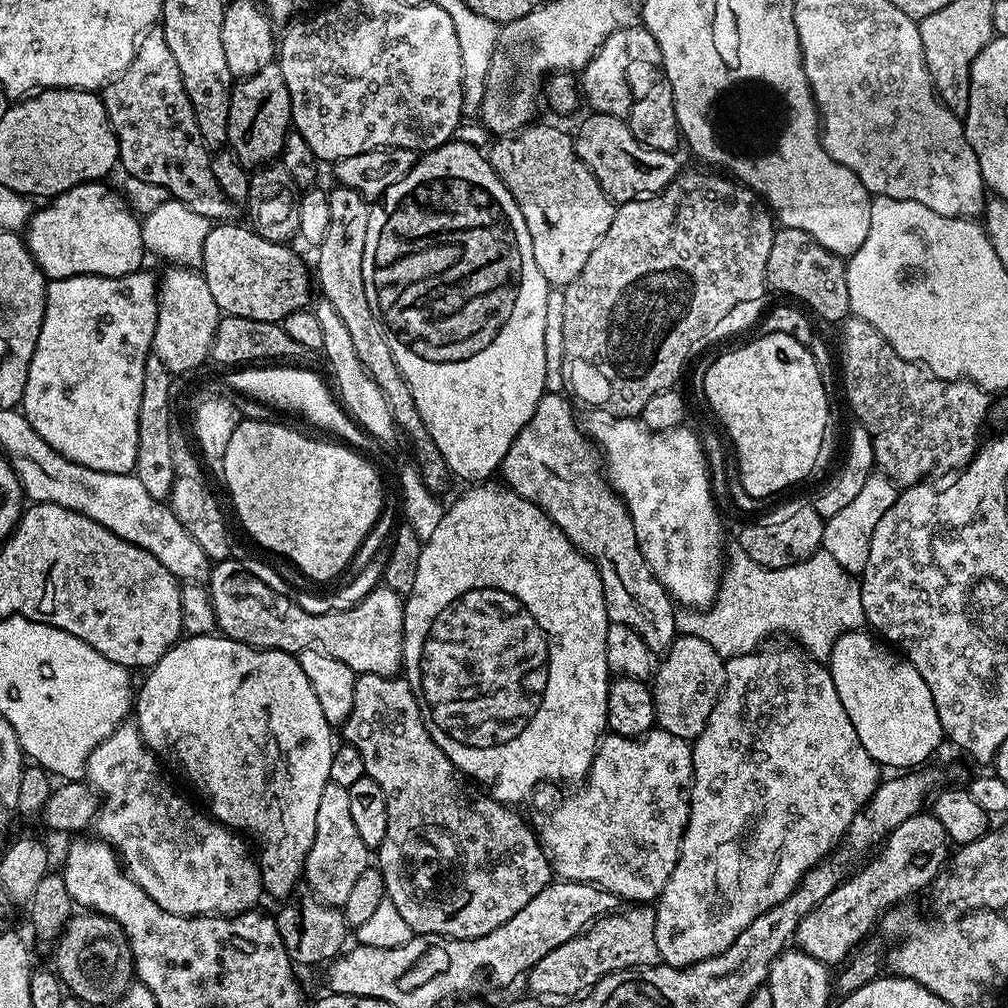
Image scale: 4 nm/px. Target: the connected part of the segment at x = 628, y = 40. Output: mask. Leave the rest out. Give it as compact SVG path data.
M634 23L628 28L614 30L614 34L610 34L610 38L602 42L594 58L579 73L578 87L583 103L589 104L592 112L627 117L634 99L632 72L637 72L640 76L652 76L655 72L659 73L661 68L660 47L648 28Z

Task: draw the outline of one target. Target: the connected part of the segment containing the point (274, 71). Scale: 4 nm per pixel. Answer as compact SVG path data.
M270 63L233 87L227 147L241 164L264 166L275 161L284 150L284 139L291 128L290 90L286 90L286 78L282 78L279 63Z

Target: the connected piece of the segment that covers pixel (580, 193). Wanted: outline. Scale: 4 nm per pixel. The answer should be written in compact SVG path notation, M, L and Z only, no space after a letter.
M533 122L527 128L521 128L519 132L514 132L510 136L499 137L495 143L487 149L487 158L492 164L492 169L498 174L498 178L502 178L506 190L510 190L518 210L522 210L522 218L526 218L526 230L530 230L530 246L534 246L534 262L538 262L538 270L542 270L542 274L548 279L549 285L567 286L574 278L578 278L582 266L586 266L586 258L590 258L590 254L594 254L594 246L598 246L598 242L602 240L606 230L610 230L610 222L614 218L617 205L604 193L598 178L594 178L594 174L586 166L586 162L582 162L582 158L578 158L573 137L569 133L567 136L562 129L555 128L552 124Z

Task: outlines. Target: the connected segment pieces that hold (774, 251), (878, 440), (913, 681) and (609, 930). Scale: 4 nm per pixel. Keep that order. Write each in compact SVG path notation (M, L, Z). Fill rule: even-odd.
M780 226L773 231L770 258L766 258L766 278L771 291L773 288L784 295L781 297L801 300L796 302L809 313L817 312L824 320L840 322L849 315L850 290L846 290L845 261L826 250L826 246L814 242L814 238L802 230Z
M852 316L843 321L844 345L838 348L838 364L844 367L844 396L859 423L870 434L876 468L897 486L918 484L932 478L935 472L963 470L975 458L981 443L980 427L988 416L989 393L969 380L940 380L927 368L902 358L862 318Z
M864 630L844 632L834 642L832 652L826 661L828 672L834 678L834 690L838 690L838 698L842 698L842 706L846 709L846 714L850 718L850 723L854 725L854 730L858 733L862 746L866 746L866 754L870 754L870 758L874 758L877 764L883 766L885 769L892 768L888 770L911 770L917 766L927 765L931 761L928 759L935 754L940 740L943 741L945 739L942 722L938 722L938 710L934 710L934 698L930 698L930 686L926 686L922 674L918 674L918 670L899 651L893 650L887 643L877 639L875 635L872 635L873 637L867 636L866 633L867 631Z
M628 906L623 910L617 910L609 915L601 916L595 924L591 925L580 935L570 938L570 942L562 942L558 950L550 950L542 962L538 962L526 974L528 988L536 998L576 998L593 988L606 974L617 972L623 968L649 968L651 964L661 963L658 954L658 938L654 938L654 926L656 925L656 910L652 906Z

